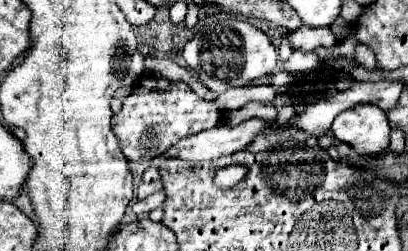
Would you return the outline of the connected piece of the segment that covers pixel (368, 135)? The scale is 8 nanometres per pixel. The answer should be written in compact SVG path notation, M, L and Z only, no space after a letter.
M356 104L354 108L342 112L336 116L336 120L332 122L332 134L340 140L346 142L350 146L354 146L360 154L380 154L388 148L390 144L390 126L388 126L388 116L384 110L380 110L374 104Z

